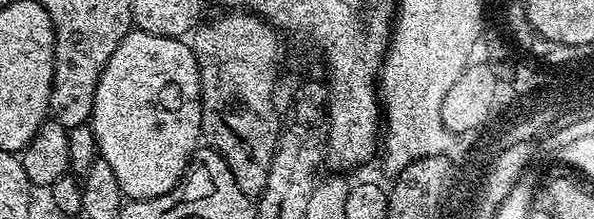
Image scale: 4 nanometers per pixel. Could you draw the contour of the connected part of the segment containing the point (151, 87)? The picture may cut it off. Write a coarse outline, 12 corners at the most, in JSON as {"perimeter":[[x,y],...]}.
{"perimeter":[[130,31],[90,124],[128,201],[201,144],[191,44]]}

